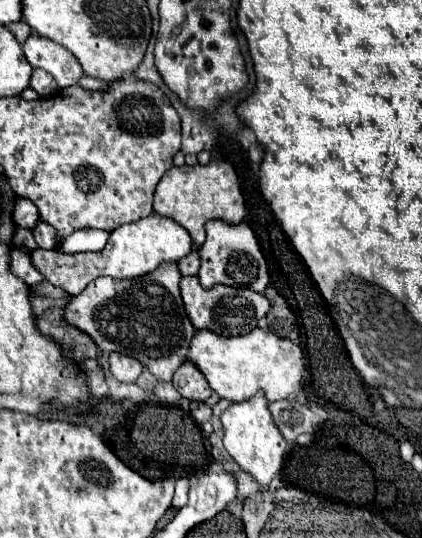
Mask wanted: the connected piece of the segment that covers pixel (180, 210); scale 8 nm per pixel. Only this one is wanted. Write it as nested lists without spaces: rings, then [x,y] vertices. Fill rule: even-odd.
[[[212,160],[206,166],[172,166],[156,186],[154,192],[154,212],[166,216],[188,230],[196,246],[204,244],[204,224],[212,218],[224,222],[240,222],[246,216],[244,198],[240,192],[240,182],[236,170],[230,162]]]

